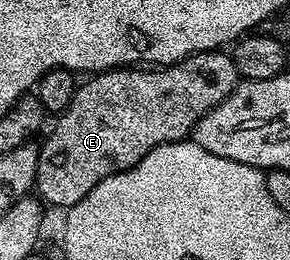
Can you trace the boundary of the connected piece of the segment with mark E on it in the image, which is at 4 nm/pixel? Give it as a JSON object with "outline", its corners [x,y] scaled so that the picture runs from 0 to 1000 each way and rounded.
{"outline":[[[741,196],[734,204],[666,204],[659,219],[634,223],[600,250],[566,250],[555,258],[424,258],[414,265],[372,265],[359,281],[328,281],[307,304],[266,331],[248,365],[245,392],[234,396],[217,423],[200,465],[186,481],[186,500],[159,527],[159,562],[148,554],[131,581],[131,638],[124,642],[124,688],[117,692],[117,727],[128,754],[141,762],[162,792],[200,792],[214,804],[238,804],[241,792],[276,781],[290,765],[290,750],[303,750],[303,735],[317,735],[317,719],[331,719],[331,704],[345,704],[359,688],[372,688],[386,673],[400,673],[414,658],[455,646],[469,627],[483,627],[483,612],[497,612],[497,596],[510,596],[510,581],[524,581],[538,565],[552,565],[566,550],[593,550],[597,542],[645,538],[666,515],[676,473],[717,427],[731,427],[731,412],[745,412],[772,381],[786,381],[786,365],[821,327],[828,300],[821,292],[821,262],[807,238],[803,215],[779,196]]]}

